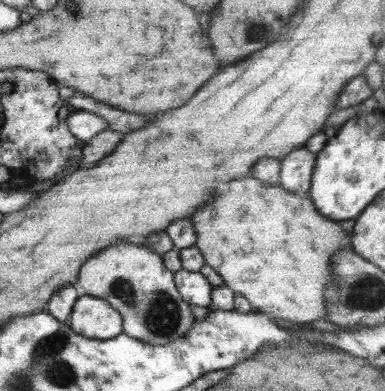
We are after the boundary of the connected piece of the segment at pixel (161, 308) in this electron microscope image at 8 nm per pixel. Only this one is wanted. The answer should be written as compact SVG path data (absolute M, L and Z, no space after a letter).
M117 242L105 247L101 255L93 255L85 263L85 271L74 283L79 294L108 300L123 316L125 335L133 336L151 345L165 345L185 337L193 329L193 315L188 300L175 289L173 273L164 263L164 257L144 245Z

